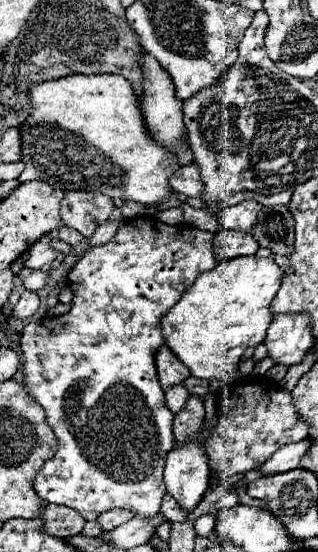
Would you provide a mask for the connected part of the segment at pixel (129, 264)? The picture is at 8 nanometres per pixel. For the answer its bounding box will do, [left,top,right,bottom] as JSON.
[20,215,218,521]

